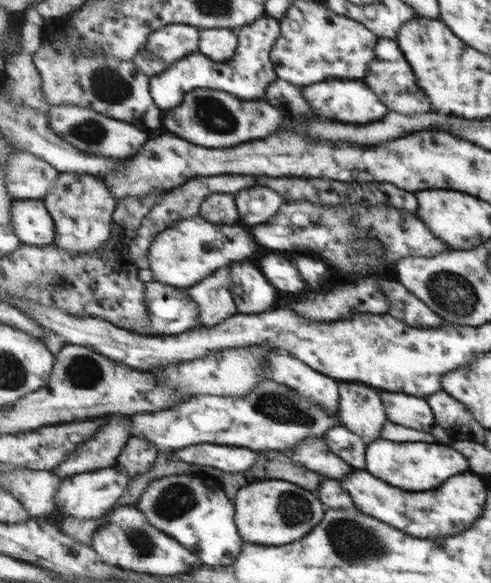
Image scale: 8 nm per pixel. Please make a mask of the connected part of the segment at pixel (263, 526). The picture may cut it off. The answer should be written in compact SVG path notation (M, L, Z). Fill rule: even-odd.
M261 480L239 490L237 498L237 528L244 540L251 544L281 546L308 536L324 520L327 506L317 492L307 490L286 480Z

